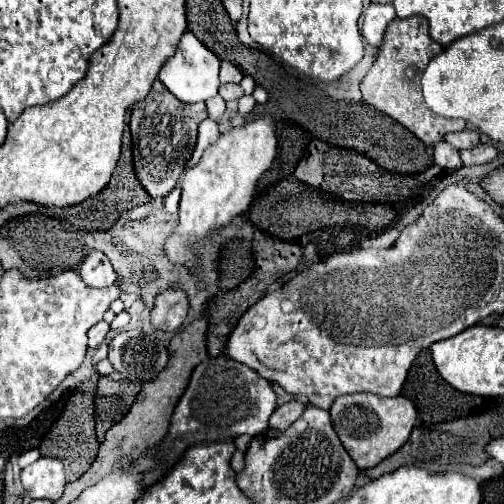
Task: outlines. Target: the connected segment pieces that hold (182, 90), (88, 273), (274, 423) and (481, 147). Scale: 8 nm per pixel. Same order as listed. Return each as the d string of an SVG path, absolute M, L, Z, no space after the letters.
M184 32L182 38L180 38L180 44L176 46L176 52L172 58L168 58L164 62L164 66L160 68L160 74L158 78L166 84L166 88L182 102L204 102L212 96L218 94L218 86L220 86L220 80L218 80L218 70L220 70L220 60L216 54L212 54L192 32Z
M94 250L86 256L86 260L82 262L78 272L80 272L82 280L94 288L106 288L116 282L116 272L114 272L110 260L98 250Z
M292 400L292 402L276 408L274 414L270 416L270 428L278 430L278 432L288 430L290 424L294 424L300 418L302 410L304 410L304 404L298 402L298 400Z
M478 144L476 148L470 150L462 150L460 158L462 158L462 166L474 166L474 164L488 164L498 156L496 146L492 144Z

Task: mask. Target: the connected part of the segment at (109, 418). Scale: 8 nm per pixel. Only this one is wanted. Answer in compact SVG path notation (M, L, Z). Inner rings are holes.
M100 376L96 390L96 434L100 442L104 440L106 430L126 416L138 392L138 382L116 382Z

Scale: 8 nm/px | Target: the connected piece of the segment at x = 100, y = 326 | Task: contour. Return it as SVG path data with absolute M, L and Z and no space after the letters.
M98 322L98 324L88 332L88 346L90 346L90 348L98 348L108 330L110 330L110 326L108 326L106 322Z

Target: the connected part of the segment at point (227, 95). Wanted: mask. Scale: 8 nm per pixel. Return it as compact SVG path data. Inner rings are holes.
M222 84L220 86L220 96L224 100L238 100L242 94L244 92L242 92L242 88L238 84Z

